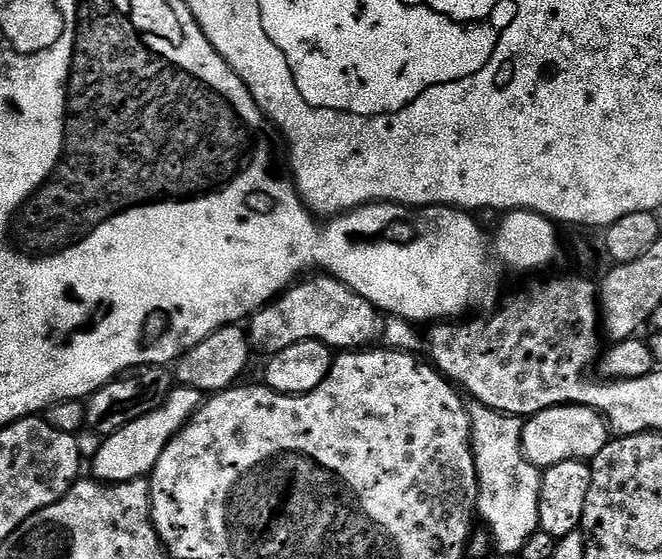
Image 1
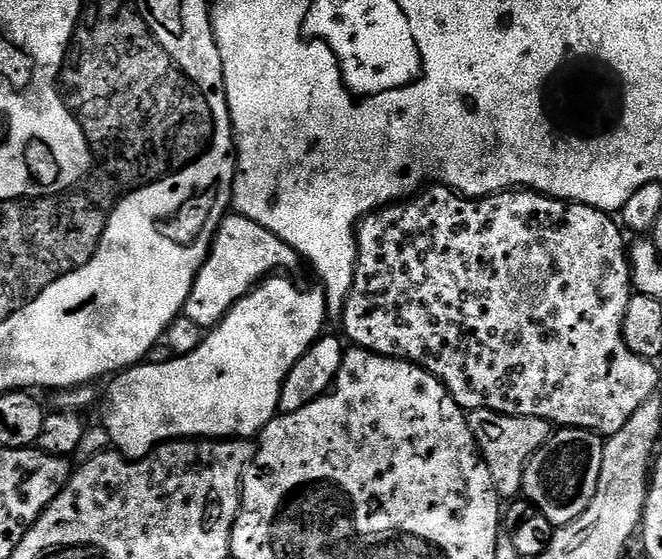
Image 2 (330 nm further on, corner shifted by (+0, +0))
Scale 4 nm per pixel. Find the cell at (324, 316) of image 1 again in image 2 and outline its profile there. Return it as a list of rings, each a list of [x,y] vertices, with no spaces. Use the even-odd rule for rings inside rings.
[[[239,214],[225,215],[212,239],[206,262],[194,278],[182,315],[190,318],[190,322],[198,322],[200,328],[211,330],[223,322],[224,315],[261,280],[273,274],[287,273],[287,268],[301,267],[301,264],[300,255],[289,244],[282,242],[278,234],[266,230],[266,226],[258,226],[258,222]]]

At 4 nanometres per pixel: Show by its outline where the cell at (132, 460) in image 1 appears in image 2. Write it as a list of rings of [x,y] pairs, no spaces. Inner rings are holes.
[[[273,274],[266,280],[261,280],[247,296],[244,296],[232,307],[224,320],[205,335],[203,342],[185,356],[177,356],[173,359],[162,362],[161,364],[150,364],[141,362],[131,368],[125,368],[122,372],[117,372],[107,381],[108,389],[102,392],[102,404],[104,400],[104,420],[102,427],[110,434],[112,439],[111,447],[125,460],[141,460],[144,456],[149,456],[160,444],[168,440],[186,440],[189,438],[256,438],[263,432],[264,427],[278,415],[280,406],[280,391],[286,382],[286,374],[310,350],[310,346],[315,340],[320,339],[325,331],[324,320],[329,319],[328,303],[324,300],[324,293],[319,287],[299,288],[289,277],[284,274]]]

